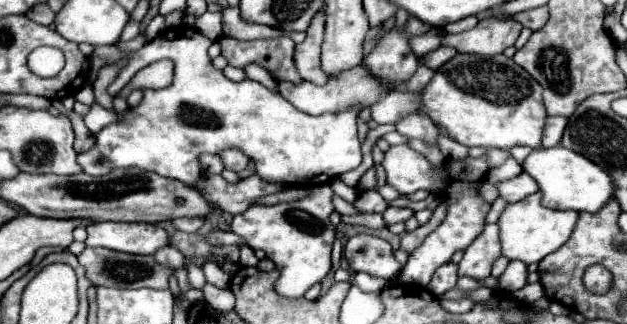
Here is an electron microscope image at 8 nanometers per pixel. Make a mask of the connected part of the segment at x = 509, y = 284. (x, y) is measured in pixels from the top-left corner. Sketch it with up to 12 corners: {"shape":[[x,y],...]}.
{"shape":[[510,261],[499,277],[504,291],[522,289],[528,281],[528,267]]}

